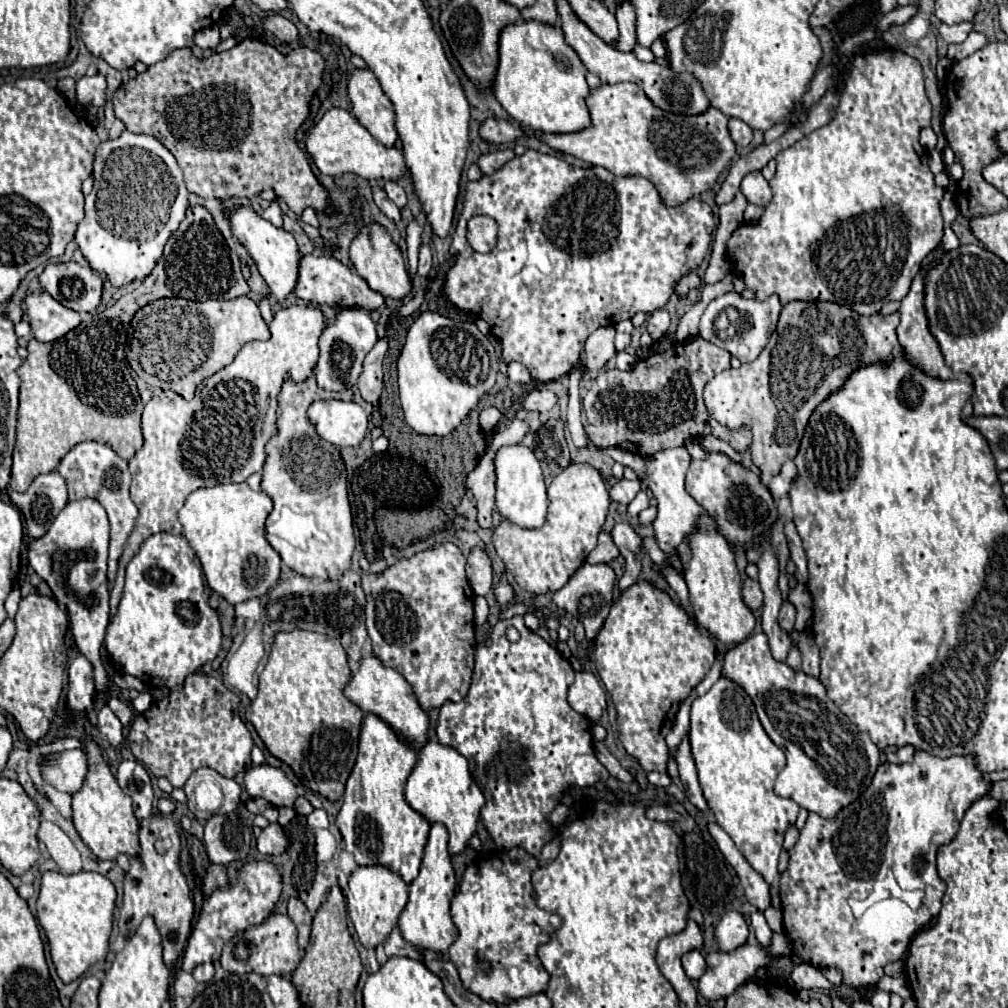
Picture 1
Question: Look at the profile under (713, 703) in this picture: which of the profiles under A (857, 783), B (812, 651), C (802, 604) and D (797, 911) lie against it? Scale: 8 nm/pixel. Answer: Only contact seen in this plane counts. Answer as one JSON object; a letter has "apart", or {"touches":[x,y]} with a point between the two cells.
{"A":{"touches":[769,738]},"B":"apart","C":"apart","D":{"touches":[779,891]}}

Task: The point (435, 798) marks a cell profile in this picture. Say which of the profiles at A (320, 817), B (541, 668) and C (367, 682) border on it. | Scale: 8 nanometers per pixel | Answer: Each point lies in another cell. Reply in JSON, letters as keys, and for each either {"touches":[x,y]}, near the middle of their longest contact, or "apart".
{"A":"apart","B":{"touches":[469,768]},"C":{"touches":[422,743]}}

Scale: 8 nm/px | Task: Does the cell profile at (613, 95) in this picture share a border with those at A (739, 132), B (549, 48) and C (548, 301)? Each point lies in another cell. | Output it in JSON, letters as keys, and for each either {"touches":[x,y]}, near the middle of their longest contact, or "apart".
{"A":{"touches":[731,135]},"B":{"touches":[573,131]},"C":{"touches":[647,180]}}

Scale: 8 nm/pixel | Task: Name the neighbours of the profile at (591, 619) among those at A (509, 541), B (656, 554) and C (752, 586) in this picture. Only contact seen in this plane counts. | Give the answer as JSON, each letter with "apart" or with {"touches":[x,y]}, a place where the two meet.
{"A":{"touches":[569,578]},"B":"apart","C":"apart"}

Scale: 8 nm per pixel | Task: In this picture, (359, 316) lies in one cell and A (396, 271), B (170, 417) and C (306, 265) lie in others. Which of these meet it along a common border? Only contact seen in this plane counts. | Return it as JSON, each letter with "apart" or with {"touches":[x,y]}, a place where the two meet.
{"A":"apart","B":{"touches":[319,349]},"C":{"touches":[354,308]}}

